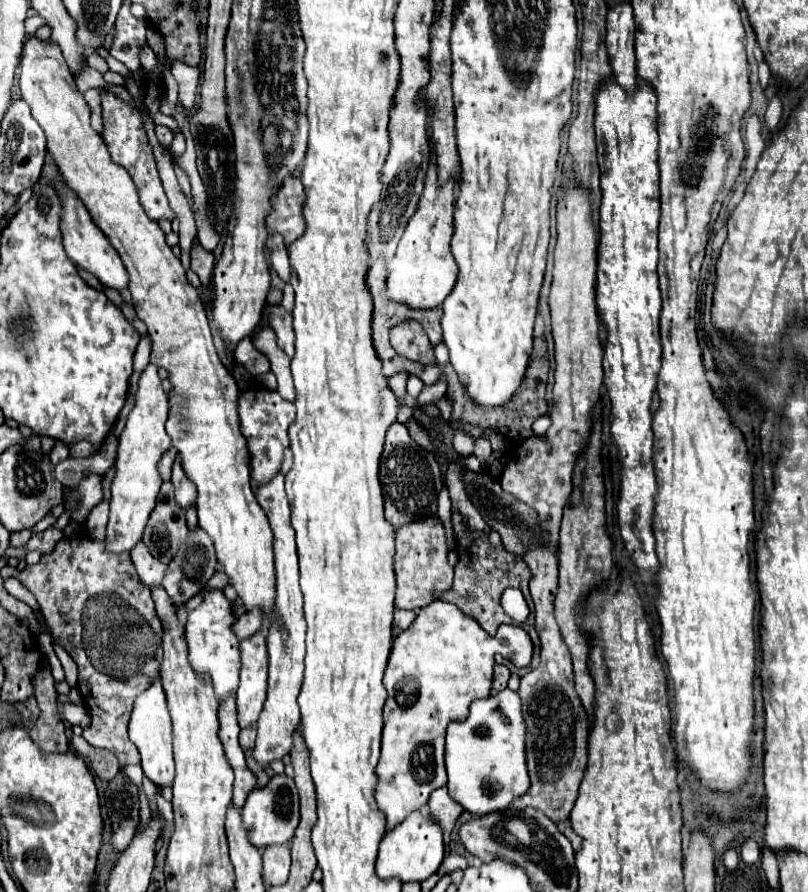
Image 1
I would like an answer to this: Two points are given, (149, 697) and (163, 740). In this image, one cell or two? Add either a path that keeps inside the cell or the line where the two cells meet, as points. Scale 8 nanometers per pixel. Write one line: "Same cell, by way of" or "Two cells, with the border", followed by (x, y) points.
Same cell, by way of (152, 720)

